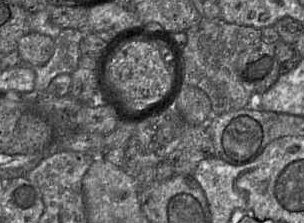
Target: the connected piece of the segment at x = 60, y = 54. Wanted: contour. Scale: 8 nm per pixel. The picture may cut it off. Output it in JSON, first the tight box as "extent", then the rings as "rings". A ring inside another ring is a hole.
{"extent":[33,28,84,91],"rings":[[[65,28],[54,39],[55,50],[52,57],[41,66],[33,66],[35,73],[34,90],[44,91],[51,80],[59,74],[73,73],[81,57],[80,43],[84,37],[84,31]]]}

